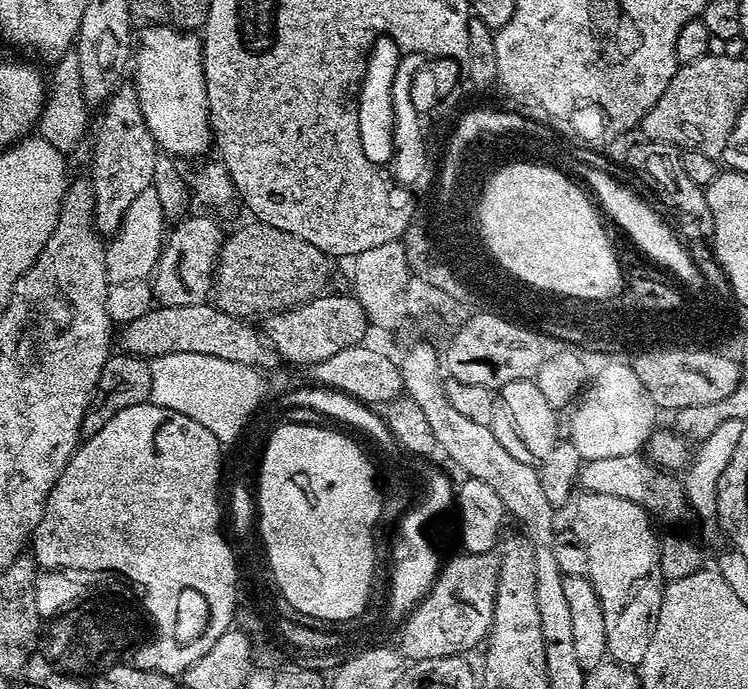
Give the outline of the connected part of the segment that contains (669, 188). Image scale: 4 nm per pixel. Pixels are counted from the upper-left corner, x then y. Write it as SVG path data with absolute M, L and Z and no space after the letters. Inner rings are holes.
M639 142L628 148L628 164L652 187L652 192L672 211L675 227L685 241L707 241L714 234L714 214L710 214L710 202L706 202L706 191L694 182L682 166L681 149L673 144Z

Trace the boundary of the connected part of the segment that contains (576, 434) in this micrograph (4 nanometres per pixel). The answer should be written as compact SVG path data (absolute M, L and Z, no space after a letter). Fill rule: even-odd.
M628 362L608 364L604 369L601 367L595 373L588 399L576 402L570 415L570 443L578 449L580 459L584 462L640 452L648 444L658 424L656 403Z

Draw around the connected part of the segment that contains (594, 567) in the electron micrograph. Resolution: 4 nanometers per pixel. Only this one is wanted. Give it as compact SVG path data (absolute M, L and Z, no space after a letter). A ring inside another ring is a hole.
M581 491L575 504L570 531L590 561L587 578L602 606L608 656L618 664L638 666L646 658L650 638L654 638L666 583L660 565L660 540L652 529L653 517L641 504L614 498L614 494Z

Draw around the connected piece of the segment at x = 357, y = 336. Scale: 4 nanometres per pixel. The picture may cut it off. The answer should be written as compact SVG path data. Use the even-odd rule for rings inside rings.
M328 295L316 296L287 312L274 312L263 321L262 335L283 363L285 360L288 364L317 364L338 354L338 350L346 350L361 343L365 339L363 336L370 332L366 310L356 301L355 295Z

